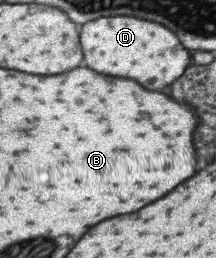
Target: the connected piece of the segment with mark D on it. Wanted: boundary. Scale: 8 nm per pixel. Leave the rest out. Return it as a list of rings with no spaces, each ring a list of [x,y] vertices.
[[[100,17],[96,21],[88,21],[82,25],[80,45],[86,67],[112,77],[134,79],[140,85],[148,85],[150,91],[174,83],[174,79],[178,79],[192,61],[190,53],[180,45],[178,37],[170,29],[138,17]]]

